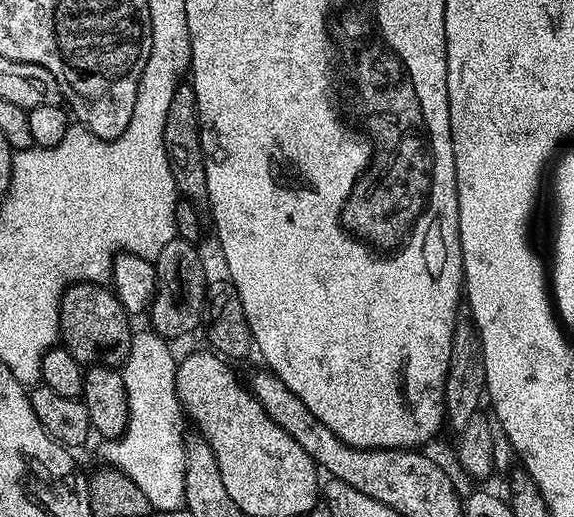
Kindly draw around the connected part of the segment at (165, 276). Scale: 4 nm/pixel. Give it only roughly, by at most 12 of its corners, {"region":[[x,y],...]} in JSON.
{"region":[[176,237],[155,258],[154,332],[202,324],[205,267]]}

